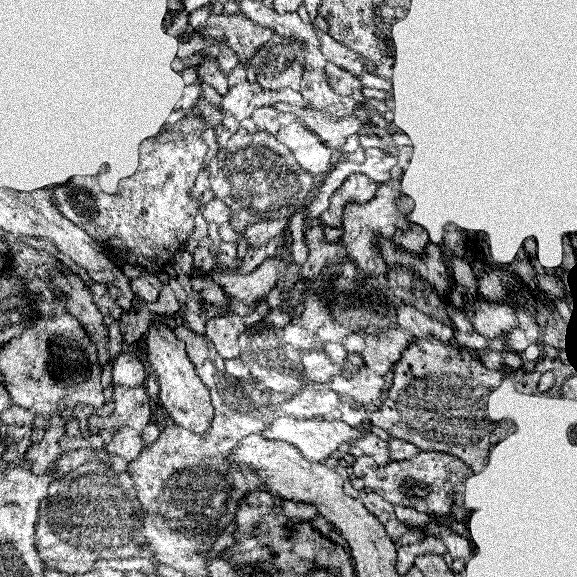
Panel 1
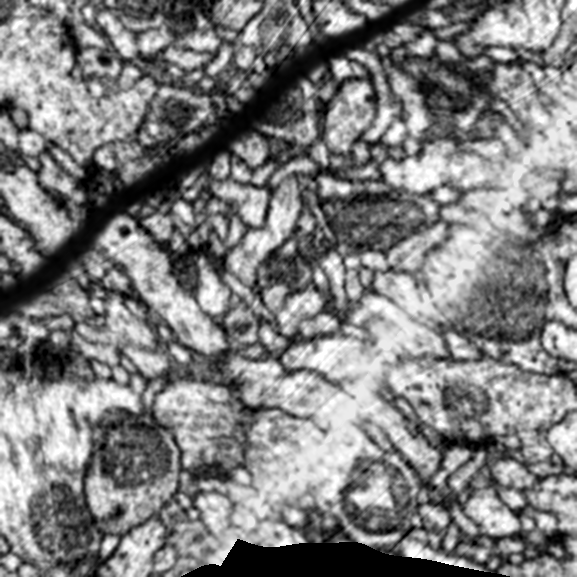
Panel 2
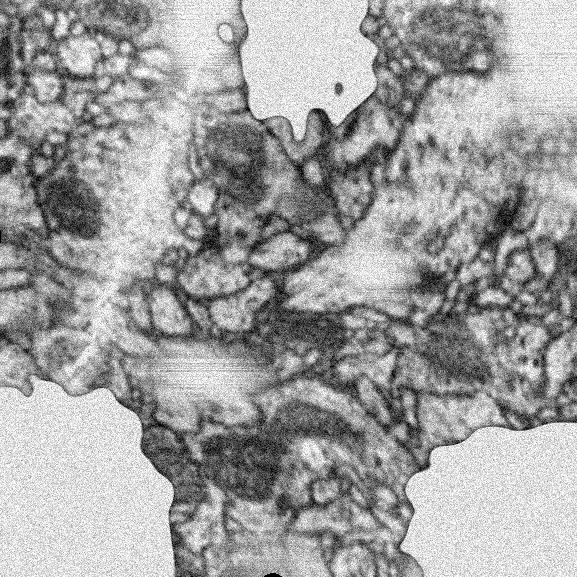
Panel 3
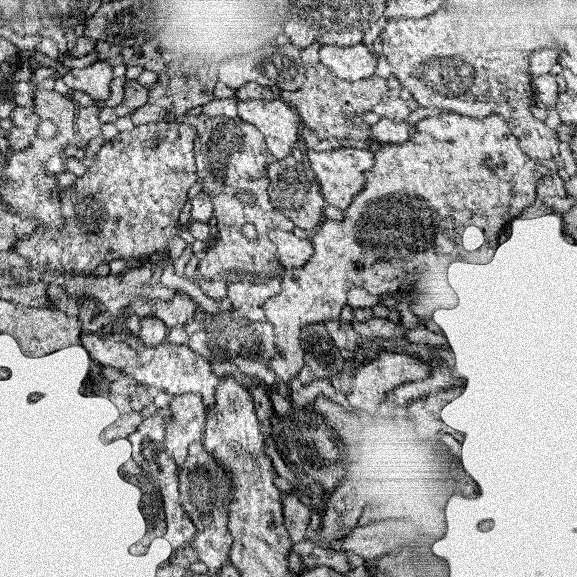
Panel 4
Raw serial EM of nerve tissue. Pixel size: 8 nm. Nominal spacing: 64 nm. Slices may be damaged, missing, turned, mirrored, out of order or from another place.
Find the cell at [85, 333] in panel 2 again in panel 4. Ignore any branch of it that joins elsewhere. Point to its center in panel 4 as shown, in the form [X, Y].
[188, 420]

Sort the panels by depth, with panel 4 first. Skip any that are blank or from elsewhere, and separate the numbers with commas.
4, 3, 1, 2

